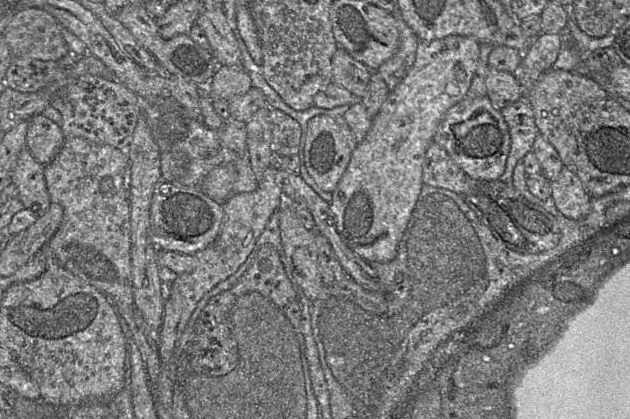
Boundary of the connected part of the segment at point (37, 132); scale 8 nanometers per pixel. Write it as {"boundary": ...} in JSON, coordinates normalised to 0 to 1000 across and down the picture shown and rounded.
{"boundary":[[[65,272],[44,286],[41,356],[65,394],[76,394],[103,339],[97,303]]]}

